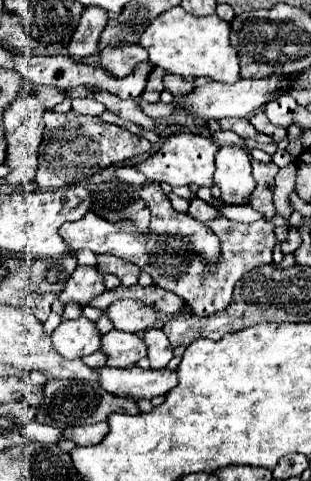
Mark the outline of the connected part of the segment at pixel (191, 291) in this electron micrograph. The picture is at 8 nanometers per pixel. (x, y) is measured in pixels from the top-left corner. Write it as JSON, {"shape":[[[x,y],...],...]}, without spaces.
{"shape":[[[88,211],[86,217],[82,217],[80,221],[64,223],[60,227],[60,235],[72,251],[90,249],[96,255],[108,253],[140,267],[146,265],[146,273],[150,273],[158,287],[176,293],[188,303],[188,307],[192,307],[192,311],[196,311],[196,315],[206,317],[228,307],[232,289],[244,273],[254,267],[272,263],[272,251],[276,245],[274,225],[264,219],[256,223],[238,223],[224,217],[216,217],[214,221],[208,221],[208,227],[220,237],[220,261],[216,265],[204,265],[204,261],[200,261],[200,257],[192,253],[192,245],[188,245],[188,241],[180,237],[160,237],[152,231],[140,233],[130,221],[110,223],[92,211]]]}

